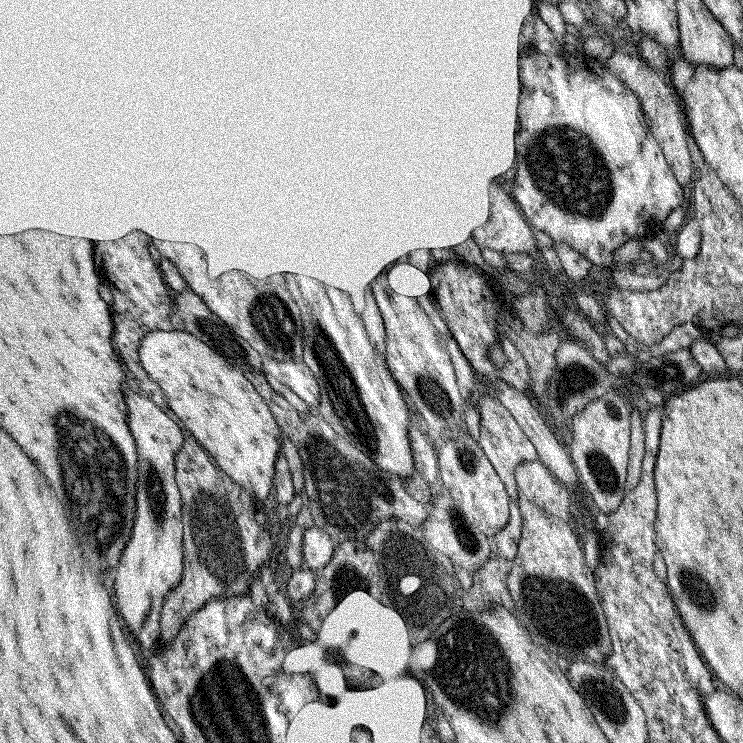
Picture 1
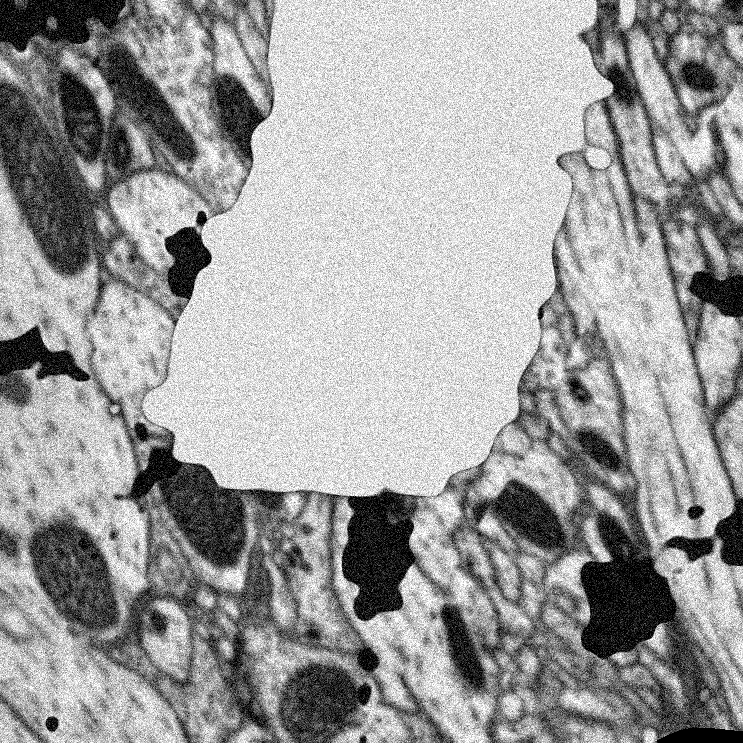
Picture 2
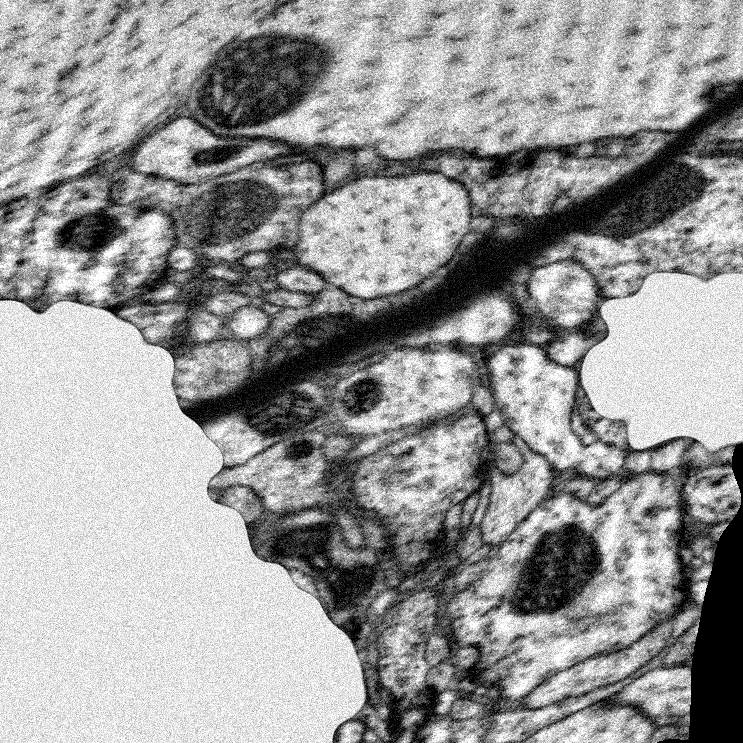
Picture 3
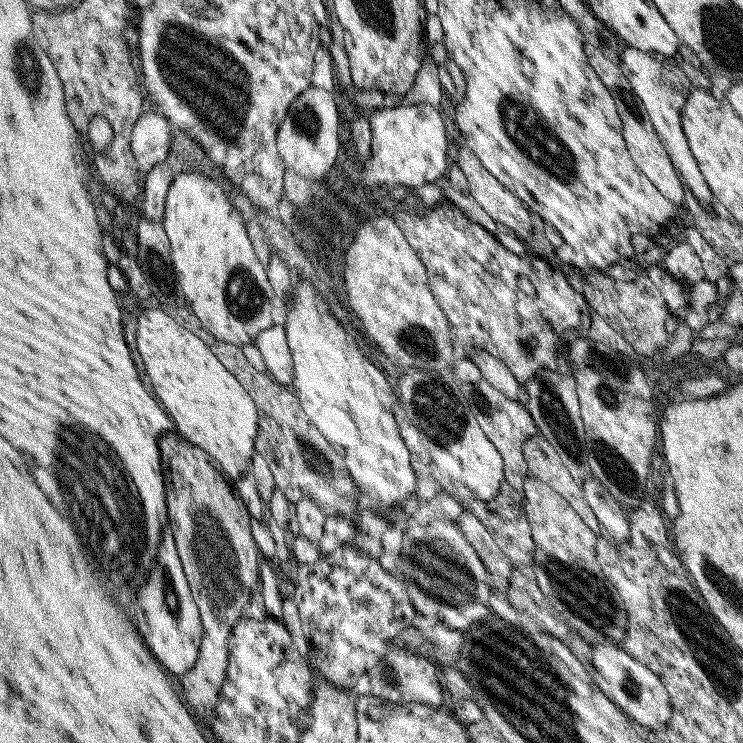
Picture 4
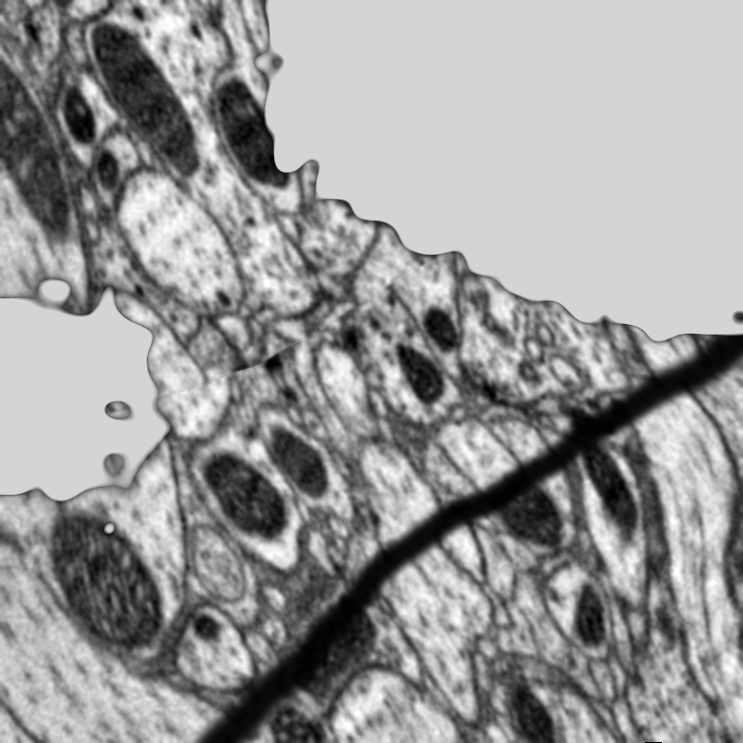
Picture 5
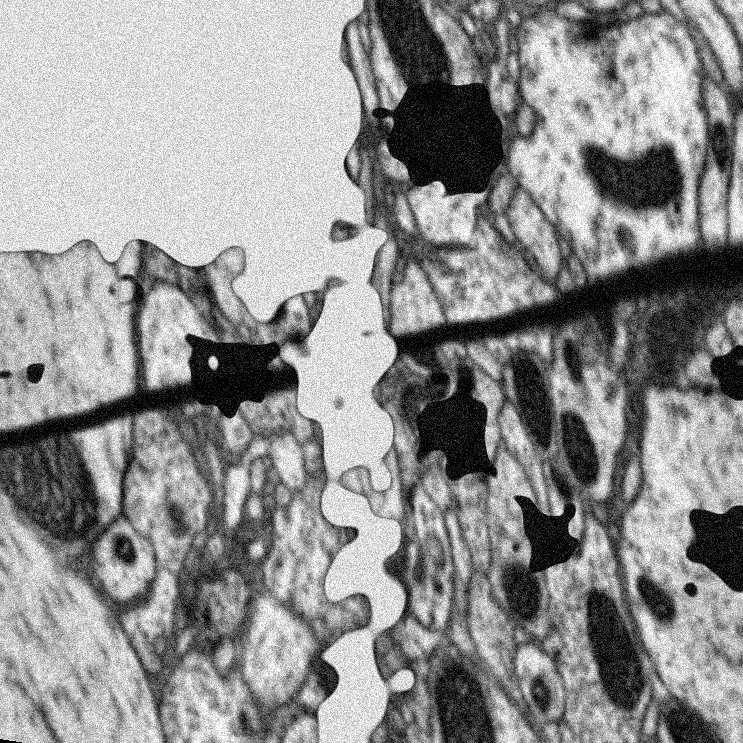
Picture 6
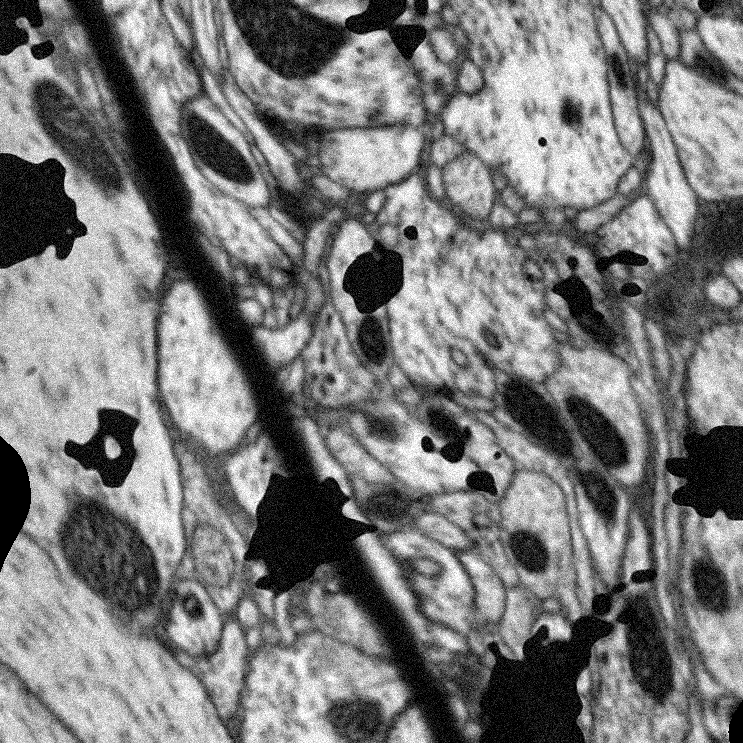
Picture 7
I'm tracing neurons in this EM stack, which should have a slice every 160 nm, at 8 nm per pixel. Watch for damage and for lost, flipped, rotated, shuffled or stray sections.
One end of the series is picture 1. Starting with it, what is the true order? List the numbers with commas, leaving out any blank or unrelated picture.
1, 3, 4, 6, 7, 5, 2

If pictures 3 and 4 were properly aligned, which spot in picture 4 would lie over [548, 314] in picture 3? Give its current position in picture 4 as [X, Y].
[325, 147]

